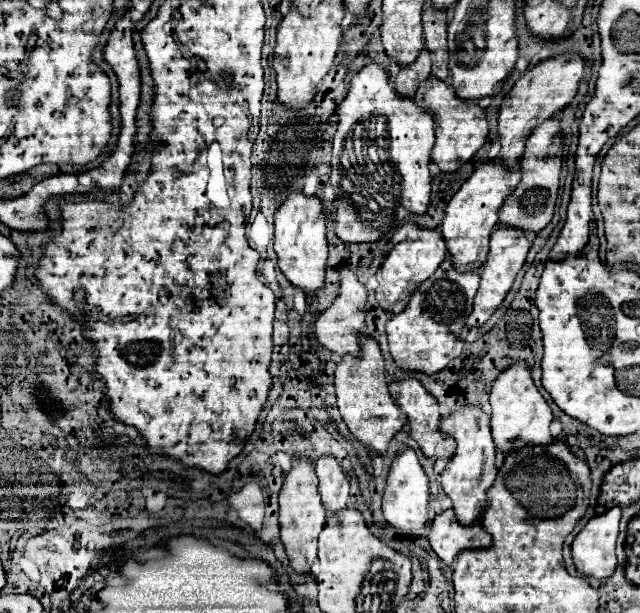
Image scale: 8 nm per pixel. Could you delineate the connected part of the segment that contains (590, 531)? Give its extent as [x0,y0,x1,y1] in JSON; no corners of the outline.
[571,508,621,580]

